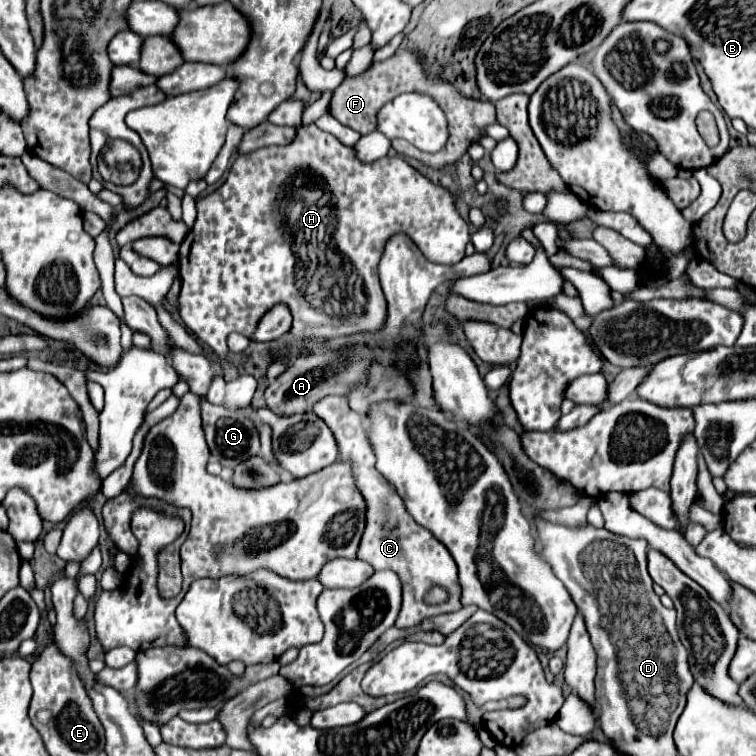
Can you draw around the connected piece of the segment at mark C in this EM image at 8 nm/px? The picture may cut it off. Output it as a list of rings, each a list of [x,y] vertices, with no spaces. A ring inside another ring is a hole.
[[[345,395],[323,397],[321,401],[315,403],[313,411],[331,427],[339,443],[339,451],[341,451],[339,459],[351,461],[355,471],[355,481],[359,483],[359,491],[363,491],[363,499],[367,499],[367,527],[365,527],[363,545],[359,545],[357,557],[371,563],[377,571],[393,569],[399,575],[399,579],[403,579],[403,607],[395,625],[413,627],[425,617],[457,611],[461,607],[459,603],[461,583],[459,583],[457,563],[449,553],[449,549],[441,541],[437,541],[431,531],[423,529],[419,523],[411,519],[395,487],[375,469],[375,455],[371,451],[369,439],[363,429],[365,427],[363,417],[349,407],[349,401],[345,399]],[[433,585],[441,585],[447,593],[451,593],[451,605],[425,605],[425,593]]]

